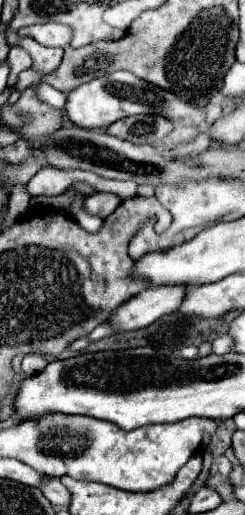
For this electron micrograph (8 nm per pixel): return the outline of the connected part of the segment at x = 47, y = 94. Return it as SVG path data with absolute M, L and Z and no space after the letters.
M41 83L41 85L39 85L39 93L41 93L41 101L47 101L49 105L55 105L55 107L63 107L63 105L65 105L67 93L57 91L55 87L51 87L51 85L47 85L47 83Z

